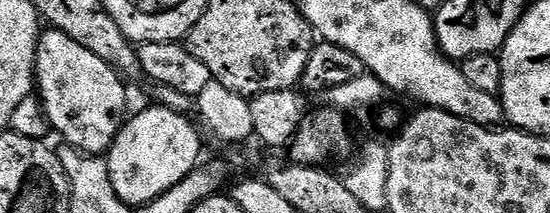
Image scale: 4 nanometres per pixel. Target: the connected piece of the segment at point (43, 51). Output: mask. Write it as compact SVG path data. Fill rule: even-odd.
M54 28L40 33L34 89L42 103L48 127L54 132L56 130L70 149L92 156L106 155L111 149L128 113L122 81L124 79L118 70L105 64L101 56L93 56L89 48L81 48L77 40L69 40L69 36Z

